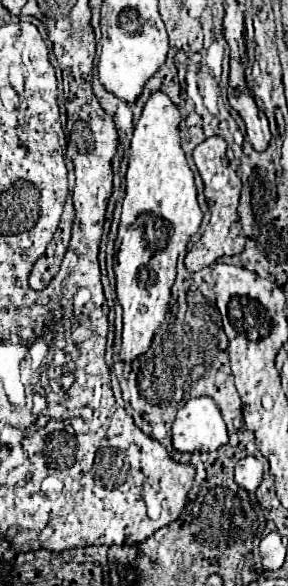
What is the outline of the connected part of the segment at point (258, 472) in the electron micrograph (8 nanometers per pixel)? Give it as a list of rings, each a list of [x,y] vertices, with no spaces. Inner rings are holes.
[[[245,457],[235,465],[235,483],[253,493],[263,480],[264,464],[255,457]]]

